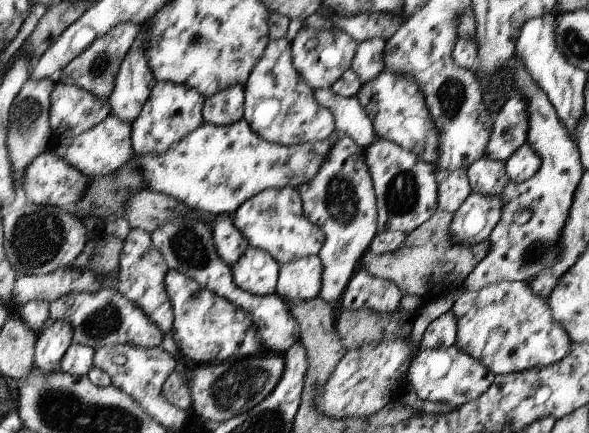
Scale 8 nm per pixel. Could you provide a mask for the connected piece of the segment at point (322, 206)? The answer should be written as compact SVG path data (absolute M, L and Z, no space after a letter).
M348 135L339 136L317 176L300 186L300 193L306 218L325 234L325 244L318 254L323 264L319 297L332 305L339 305L342 293L359 268L361 256L378 233L376 190L365 161L365 149Z

